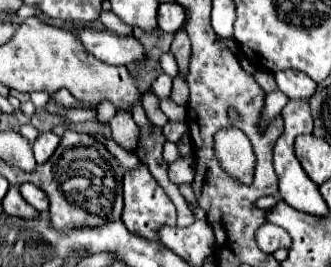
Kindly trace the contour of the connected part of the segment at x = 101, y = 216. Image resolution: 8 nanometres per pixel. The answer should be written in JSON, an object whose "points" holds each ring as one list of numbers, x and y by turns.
{"points":[[66,131,54,155,24,175,26,181,40,187,50,199,50,219,58,231,72,231,72,227,100,227,112,223,122,215,122,175,124,167,106,147,92,137,76,131]]}

